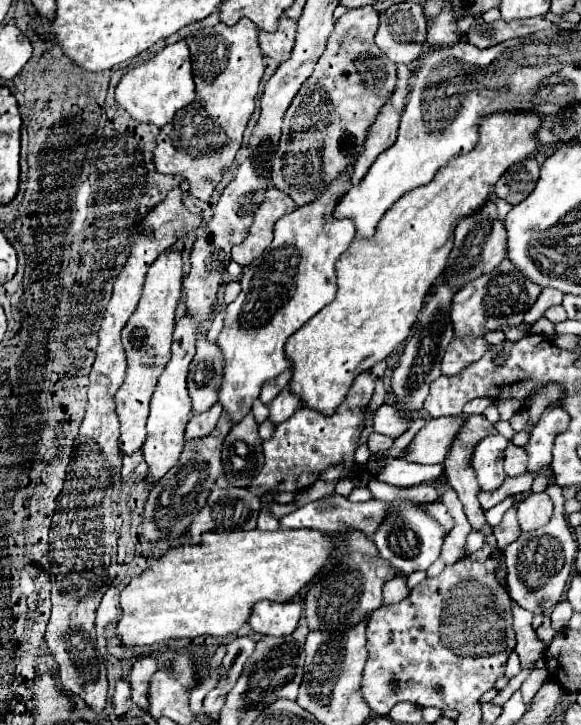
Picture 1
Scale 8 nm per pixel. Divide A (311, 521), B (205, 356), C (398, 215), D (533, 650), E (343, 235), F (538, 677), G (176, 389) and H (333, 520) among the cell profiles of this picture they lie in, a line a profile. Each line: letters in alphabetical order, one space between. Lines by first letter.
A H
B
C
D
E
F
G

